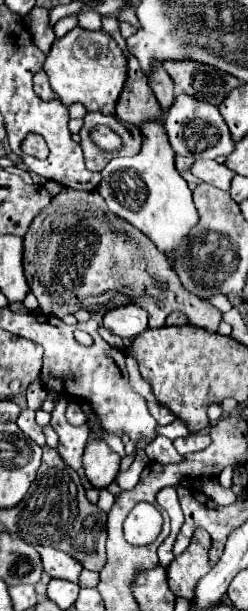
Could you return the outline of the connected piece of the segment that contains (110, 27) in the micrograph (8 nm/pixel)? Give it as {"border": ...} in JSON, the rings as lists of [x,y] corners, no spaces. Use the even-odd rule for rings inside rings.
{"border":[[[102,17],[102,31],[106,31],[108,35],[114,37],[114,41],[118,43],[118,47],[122,47],[122,51],[126,53],[124,49],[124,37],[120,35],[120,29],[118,29],[118,19],[116,17]]]}

